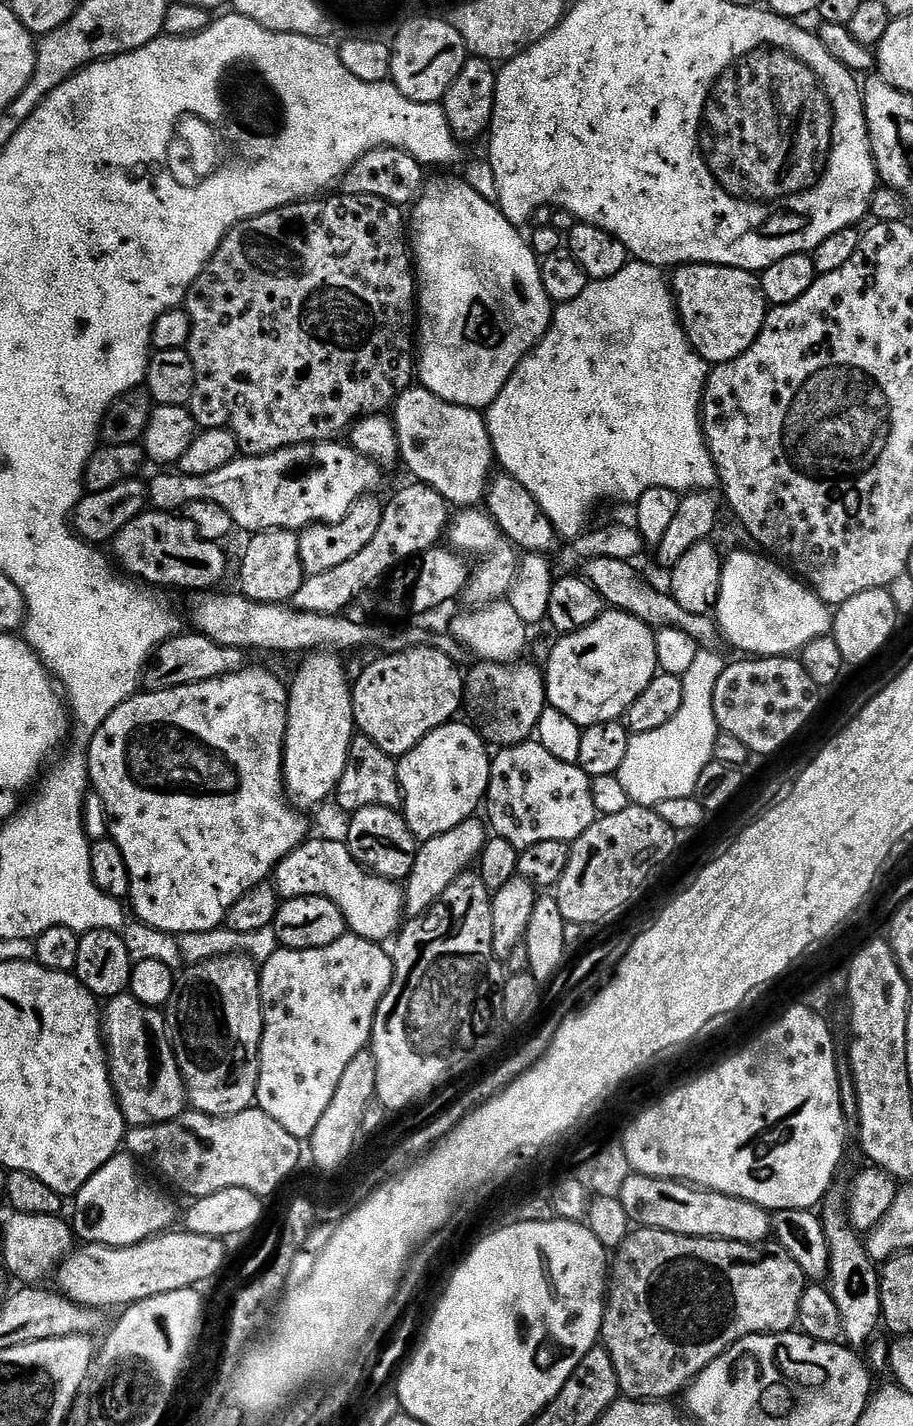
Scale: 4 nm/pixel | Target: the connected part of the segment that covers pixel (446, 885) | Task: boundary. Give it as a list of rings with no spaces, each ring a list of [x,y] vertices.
[[[473,818],[466,822],[458,822],[454,830],[446,830],[446,834],[438,834],[438,838],[423,841],[416,849],[414,870],[408,875],[404,888],[404,905],[409,917],[415,918],[424,915],[432,909],[450,890],[450,886],[459,876],[465,875],[468,868],[477,863],[480,851],[486,846],[490,838],[490,828],[483,819]]]

